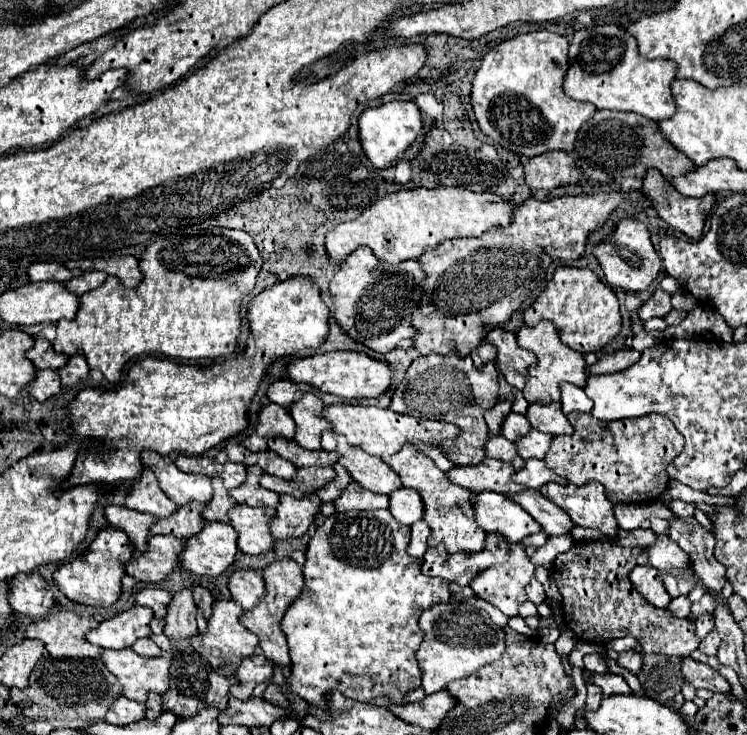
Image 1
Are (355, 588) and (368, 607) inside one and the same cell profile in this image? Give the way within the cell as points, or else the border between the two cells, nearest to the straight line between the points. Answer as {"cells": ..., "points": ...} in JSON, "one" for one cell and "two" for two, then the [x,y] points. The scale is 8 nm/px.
{"cells":"one","points":[[357,599]]}

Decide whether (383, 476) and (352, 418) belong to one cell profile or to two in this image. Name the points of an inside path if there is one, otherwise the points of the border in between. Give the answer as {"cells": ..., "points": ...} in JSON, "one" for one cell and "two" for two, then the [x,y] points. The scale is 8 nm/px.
{"cells":"two","points":[[332,429],[337,434],[345,435],[351,446],[356,446],[373,456],[381,457]]}

